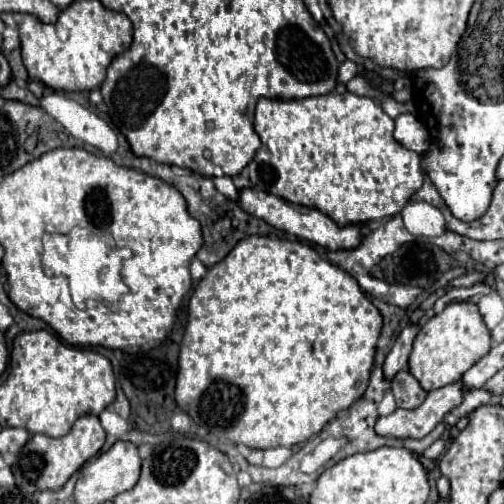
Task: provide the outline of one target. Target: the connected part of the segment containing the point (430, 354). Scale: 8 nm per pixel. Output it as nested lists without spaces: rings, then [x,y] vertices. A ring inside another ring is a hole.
[[[450,303],[440,315],[434,315],[416,335],[410,353],[410,371],[426,391],[456,383],[464,371],[478,363],[492,347],[490,331],[474,303]]]

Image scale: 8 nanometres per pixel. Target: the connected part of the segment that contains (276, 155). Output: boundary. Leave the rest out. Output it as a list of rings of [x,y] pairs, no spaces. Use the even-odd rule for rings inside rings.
[[[328,93],[304,99],[260,99],[256,105],[254,129],[262,139],[262,147],[248,163],[250,183],[290,203],[318,209],[338,225],[360,225],[398,215],[408,199],[422,187],[424,175],[420,155],[402,147],[394,137],[394,119],[390,119],[380,103],[354,93]]]

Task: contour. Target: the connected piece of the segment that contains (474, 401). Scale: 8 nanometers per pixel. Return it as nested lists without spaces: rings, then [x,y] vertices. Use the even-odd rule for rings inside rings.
[[[486,389],[468,391],[468,393],[464,395],[462,403],[460,403],[458,407],[454,407],[454,409],[452,409],[452,411],[450,411],[450,413],[444,417],[444,423],[446,423],[446,425],[456,425],[460,417],[470,415],[472,411],[476,411],[480,405],[488,403],[488,401],[490,401],[490,397],[492,397],[492,395],[488,395],[488,391],[486,391]]]

